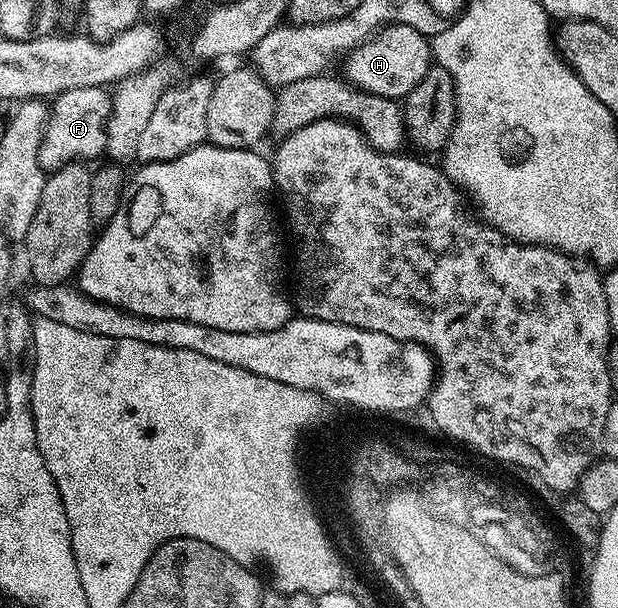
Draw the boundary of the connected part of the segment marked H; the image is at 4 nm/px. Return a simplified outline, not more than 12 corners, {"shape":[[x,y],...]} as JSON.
{"shape":[[385,25],[343,58],[367,93],[407,98],[434,64],[429,38]]}

